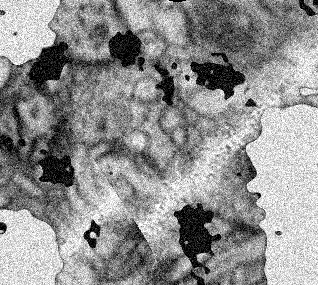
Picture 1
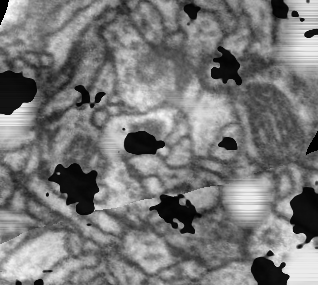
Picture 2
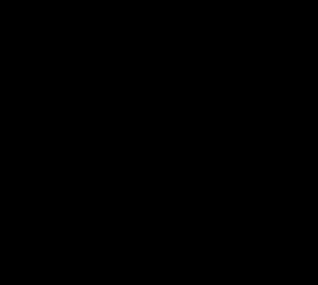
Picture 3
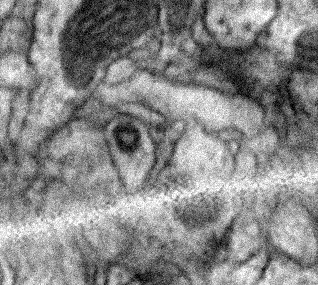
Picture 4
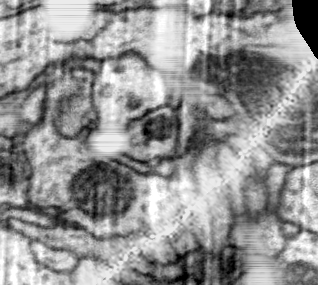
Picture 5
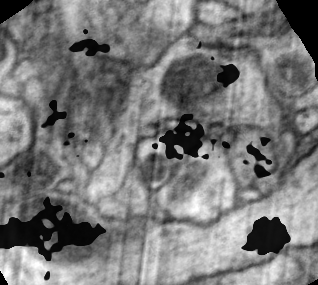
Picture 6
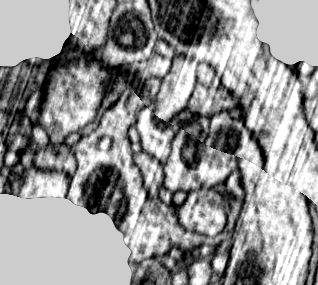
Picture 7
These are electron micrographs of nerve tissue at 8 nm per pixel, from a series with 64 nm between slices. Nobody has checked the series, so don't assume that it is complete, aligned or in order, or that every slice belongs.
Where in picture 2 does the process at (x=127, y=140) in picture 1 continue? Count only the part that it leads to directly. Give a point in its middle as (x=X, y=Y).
(x=154, y=186)

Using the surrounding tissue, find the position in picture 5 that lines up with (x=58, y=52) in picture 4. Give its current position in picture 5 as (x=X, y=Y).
(x=223, y=44)

